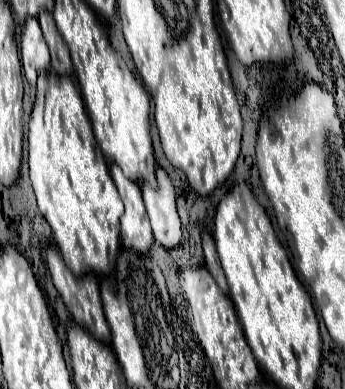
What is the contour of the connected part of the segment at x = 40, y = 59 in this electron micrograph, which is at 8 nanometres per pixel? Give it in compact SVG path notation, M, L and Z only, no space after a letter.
M27 17L23 35L21 35L21 67L27 83L35 89L39 71L49 69L49 49L43 41L43 33L39 21L35 17Z

